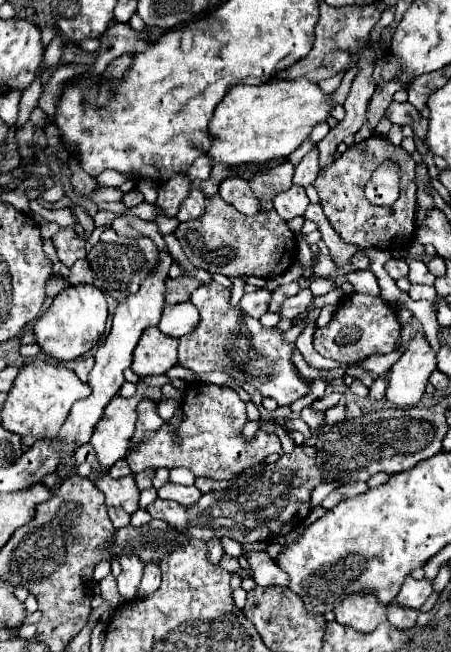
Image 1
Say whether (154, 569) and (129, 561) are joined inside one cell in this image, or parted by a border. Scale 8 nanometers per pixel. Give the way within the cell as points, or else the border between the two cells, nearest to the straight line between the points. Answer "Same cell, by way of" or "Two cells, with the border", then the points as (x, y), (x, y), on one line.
Two cells, with the border (136, 598), (139, 585), (141, 584), (143, 578), (145, 564)

